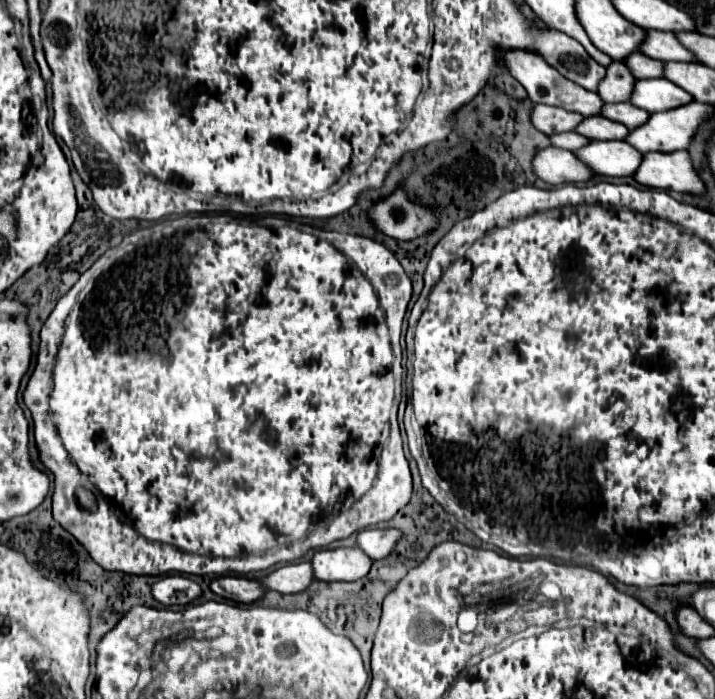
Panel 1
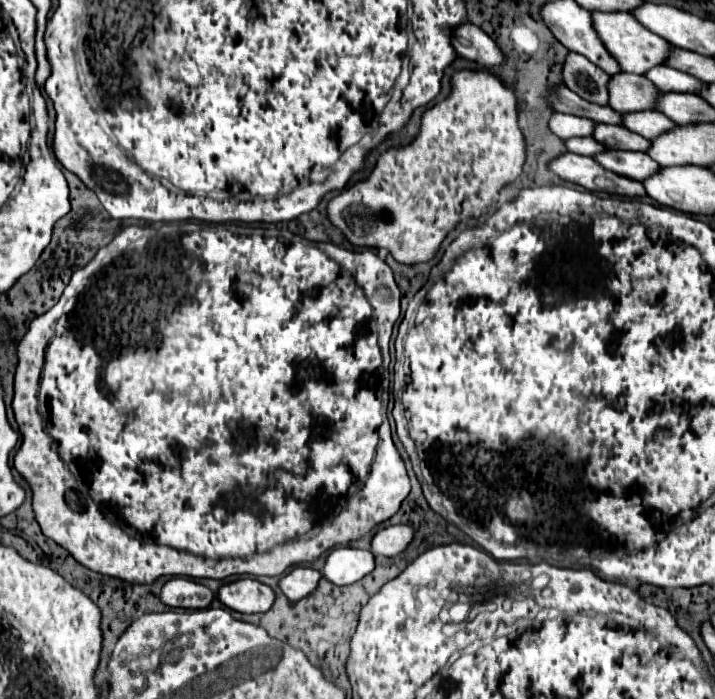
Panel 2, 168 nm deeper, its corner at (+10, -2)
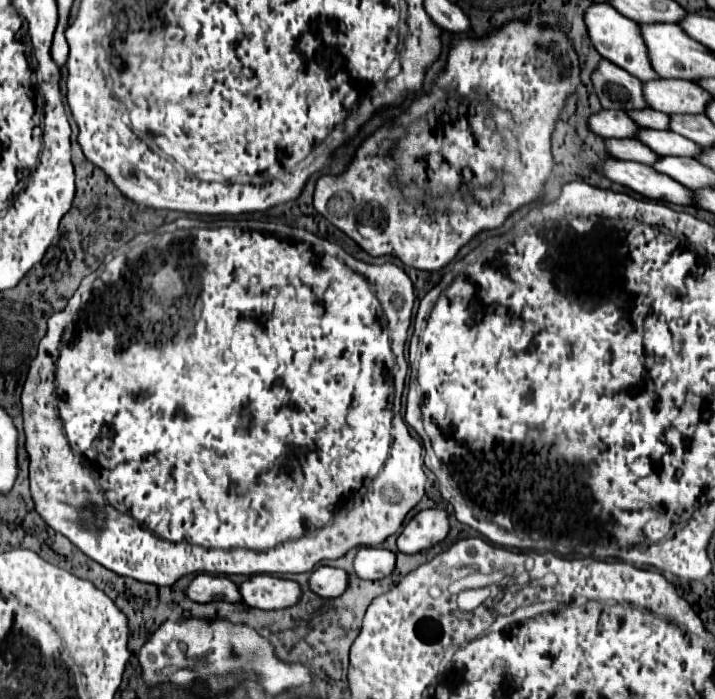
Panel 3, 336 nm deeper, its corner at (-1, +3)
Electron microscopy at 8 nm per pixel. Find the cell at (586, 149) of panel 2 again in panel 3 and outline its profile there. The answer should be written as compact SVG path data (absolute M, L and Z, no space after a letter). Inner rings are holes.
M607 139L605 145L607 145L607 151L615 159L635 161L635 163L643 163L643 165L651 165L651 163L655 163L655 159L659 159L659 155L655 155L655 151L651 151L645 143L639 143L637 139Z

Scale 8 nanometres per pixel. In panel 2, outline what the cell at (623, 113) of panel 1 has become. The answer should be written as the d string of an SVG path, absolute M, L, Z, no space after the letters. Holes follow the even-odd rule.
M642 110L642 112L624 114L622 126L644 136L644 138L648 138L648 140L652 140L652 136L658 136L658 134L666 132L668 128L674 128L676 124L656 110Z

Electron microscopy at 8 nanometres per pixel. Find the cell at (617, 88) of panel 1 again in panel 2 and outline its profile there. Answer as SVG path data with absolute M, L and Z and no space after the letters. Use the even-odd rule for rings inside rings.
M618 72L608 82L608 106L616 112L652 110L652 102L658 88L644 76Z

